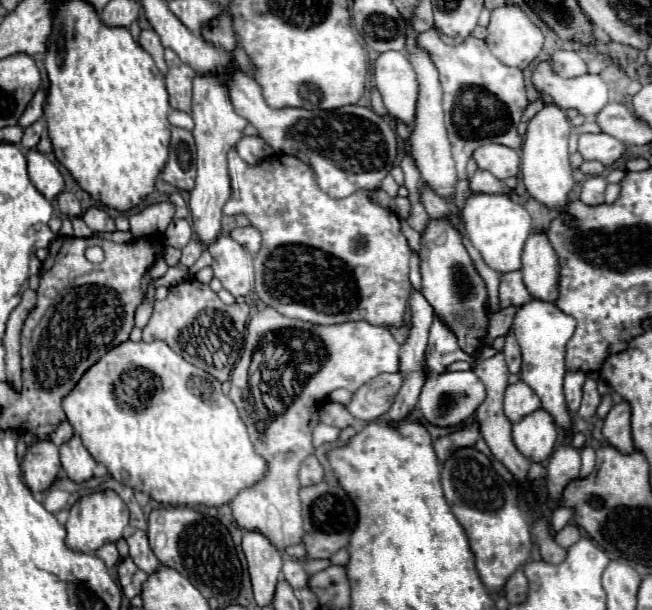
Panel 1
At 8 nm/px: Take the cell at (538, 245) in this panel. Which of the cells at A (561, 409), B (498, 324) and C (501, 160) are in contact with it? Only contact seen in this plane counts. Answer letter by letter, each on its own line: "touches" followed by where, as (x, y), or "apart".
A: touches (543, 300)
B: apart
C: apart

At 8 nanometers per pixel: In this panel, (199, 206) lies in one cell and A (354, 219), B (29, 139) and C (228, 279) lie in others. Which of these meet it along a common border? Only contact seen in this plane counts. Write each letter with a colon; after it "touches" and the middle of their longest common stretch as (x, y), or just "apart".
A: touches (230, 179)
B: apart
C: touches (215, 240)

